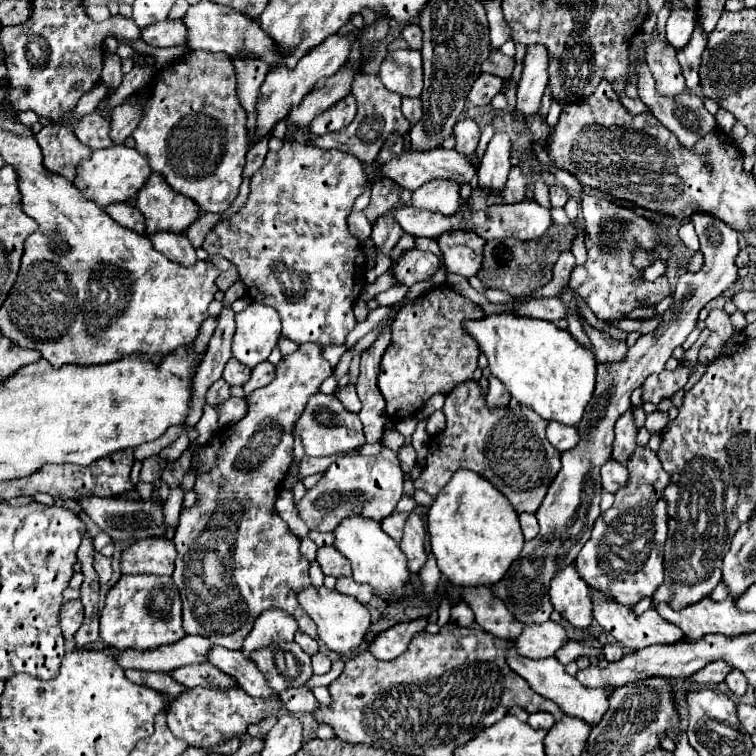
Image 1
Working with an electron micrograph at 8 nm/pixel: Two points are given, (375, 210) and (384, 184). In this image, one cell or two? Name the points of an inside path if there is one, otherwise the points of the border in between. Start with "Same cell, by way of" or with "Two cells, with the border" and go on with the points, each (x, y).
Same cell, by way of (375, 196)

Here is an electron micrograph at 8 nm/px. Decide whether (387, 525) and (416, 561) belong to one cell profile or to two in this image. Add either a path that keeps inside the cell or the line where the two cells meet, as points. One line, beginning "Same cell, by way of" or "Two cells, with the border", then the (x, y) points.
Two cells, with the border (399, 543), (402, 539), (403, 529), (405, 523), (407, 522), (407, 519), (409, 518), (409, 514)

